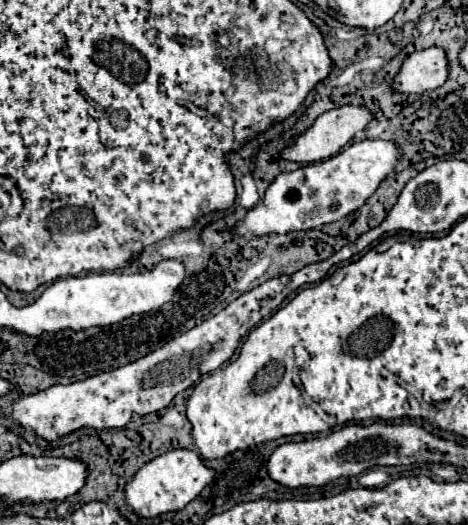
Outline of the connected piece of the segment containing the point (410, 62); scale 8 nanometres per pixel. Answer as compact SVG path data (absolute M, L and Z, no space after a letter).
M433 46L407 56L399 74L393 80L393 90L403 94L423 94L445 84L449 62L443 48Z

